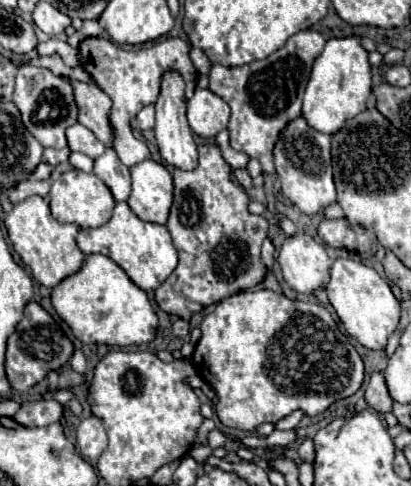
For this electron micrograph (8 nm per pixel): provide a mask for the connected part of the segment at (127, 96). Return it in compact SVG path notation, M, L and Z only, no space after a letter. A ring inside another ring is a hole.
M89 37L79 45L79 57L81 57L83 69L113 101L113 107L109 113L109 121L113 129L113 149L117 151L119 159L127 167L149 159L149 149L145 142L134 137L130 121L145 105L155 103L159 95L159 83L161 83L163 71L177 69L186 83L185 98L189 99L193 96L197 85L197 69L191 63L189 51L191 51L189 43L179 37L167 37L163 41L157 41L153 47L143 47L139 51L125 51L105 37Z

